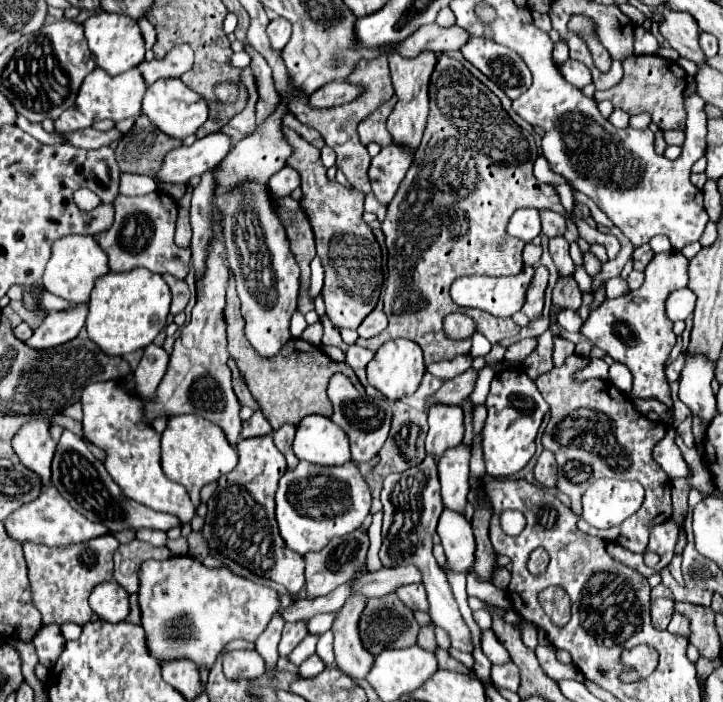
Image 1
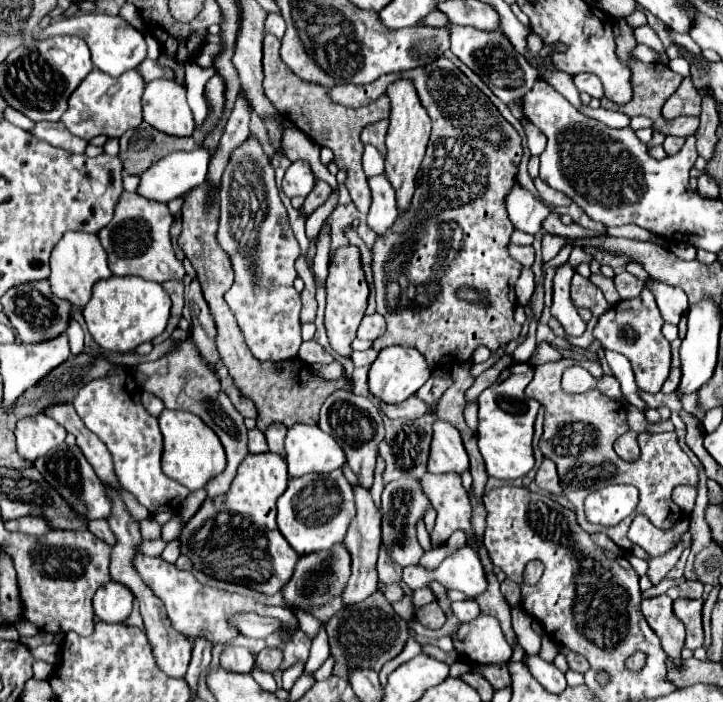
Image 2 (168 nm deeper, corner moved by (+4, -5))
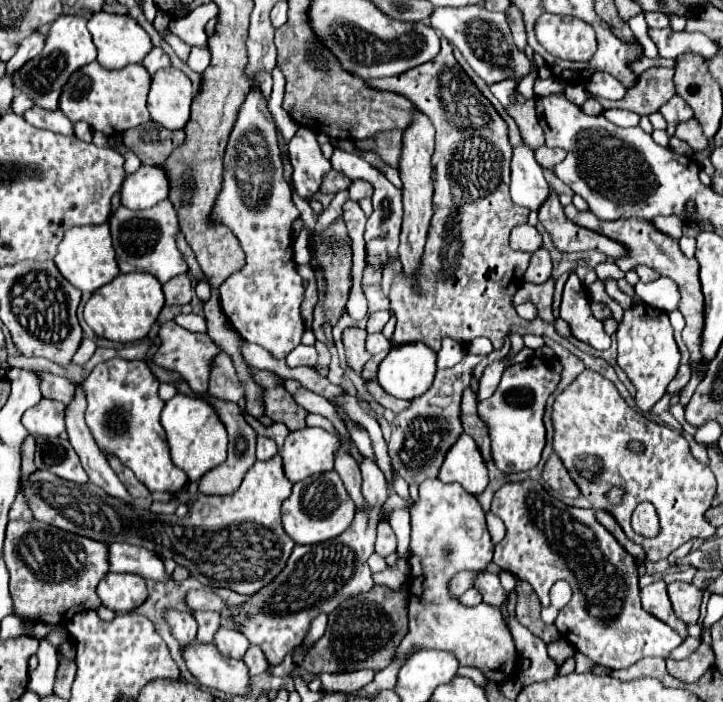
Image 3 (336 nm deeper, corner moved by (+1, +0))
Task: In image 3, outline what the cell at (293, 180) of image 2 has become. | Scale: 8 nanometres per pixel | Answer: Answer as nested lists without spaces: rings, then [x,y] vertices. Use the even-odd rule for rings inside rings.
[[[300,126],[289,143],[289,156],[295,192],[301,198],[313,196],[319,190],[323,176],[331,170],[329,160],[323,158],[316,133],[305,126]]]

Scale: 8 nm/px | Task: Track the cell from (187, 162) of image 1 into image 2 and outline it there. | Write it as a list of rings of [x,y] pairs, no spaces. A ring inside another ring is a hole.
[[[194,149],[190,153],[184,153],[184,151],[170,153],[140,175],[140,185],[138,185],[136,193],[142,195],[144,199],[150,199],[156,203],[170,203],[172,199],[182,197],[190,189],[204,183],[206,171],[208,171],[208,161],[210,161],[210,155],[206,149]]]

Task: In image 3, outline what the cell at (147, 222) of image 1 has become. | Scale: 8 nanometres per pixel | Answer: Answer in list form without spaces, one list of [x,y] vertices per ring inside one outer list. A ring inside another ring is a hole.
[[[163,200],[147,210],[129,210],[127,206],[119,206],[115,214],[109,218],[113,248],[117,254],[119,270],[125,272],[147,272],[153,274],[161,284],[177,274],[187,272],[187,262],[175,244],[175,232],[179,230],[177,212],[169,200]]]

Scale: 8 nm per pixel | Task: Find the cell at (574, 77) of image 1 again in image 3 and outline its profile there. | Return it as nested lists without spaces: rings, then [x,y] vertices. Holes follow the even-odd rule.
[[[605,72],[591,74],[591,78],[585,82],[585,90],[597,98],[609,98],[609,100],[619,100],[627,92],[621,86],[621,82],[617,82],[611,74]]]

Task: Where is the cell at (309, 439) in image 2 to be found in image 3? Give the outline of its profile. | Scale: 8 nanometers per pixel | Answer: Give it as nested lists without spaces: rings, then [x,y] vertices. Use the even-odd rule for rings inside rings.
[[[301,428],[287,436],[283,450],[283,470],[291,482],[305,480],[311,474],[333,470],[339,438],[323,428]]]

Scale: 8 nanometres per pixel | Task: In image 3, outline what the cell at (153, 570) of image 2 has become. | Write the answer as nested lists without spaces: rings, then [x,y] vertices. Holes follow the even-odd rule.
[[[125,542],[111,544],[109,564],[111,564],[111,572],[129,572],[155,582],[173,580],[173,576],[165,570],[163,560],[151,550],[145,550],[143,546],[129,546]]]

